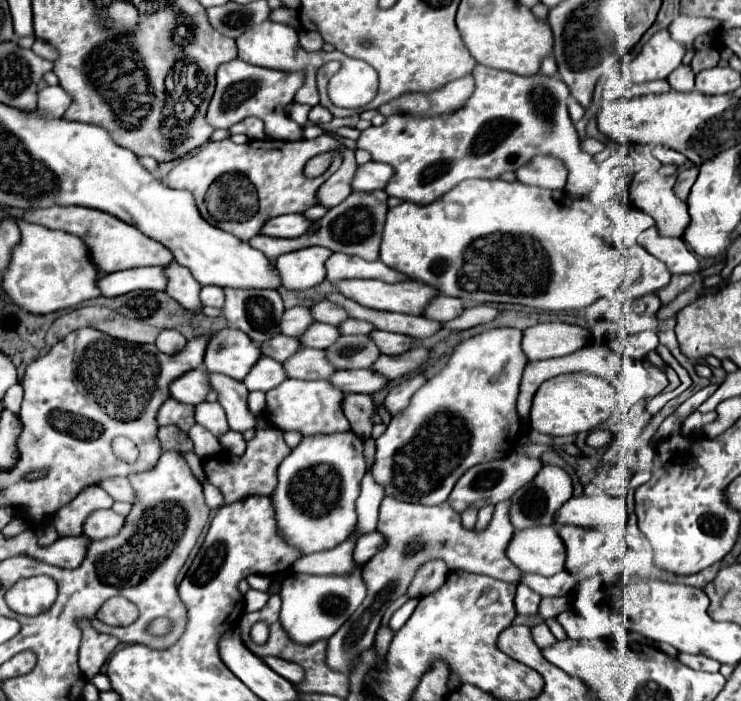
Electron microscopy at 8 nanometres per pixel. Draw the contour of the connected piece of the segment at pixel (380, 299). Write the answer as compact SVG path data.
M344 279L338 281L336 287L342 295L354 299L364 307L410 315L422 315L426 303L438 295L436 289L420 281L390 285L374 279Z

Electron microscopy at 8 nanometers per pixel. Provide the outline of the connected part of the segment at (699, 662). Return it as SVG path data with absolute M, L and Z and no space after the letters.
M680 653L678 659L690 667L690 669L696 669L696 671L710 671L710 673L716 673L720 669L720 663L710 659L710 657L704 657L704 655L690 655L690 653Z

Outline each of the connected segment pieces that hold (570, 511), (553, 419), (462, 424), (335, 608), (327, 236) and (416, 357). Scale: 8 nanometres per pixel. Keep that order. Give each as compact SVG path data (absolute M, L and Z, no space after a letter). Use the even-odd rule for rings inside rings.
M606 493L592 497L572 497L558 511L558 525L580 525L580 527L614 527L626 523L624 499L610 497Z
M568 373L562 377L552 377L540 385L534 395L530 409L530 427L546 435L574 435L582 431L592 431L610 417L614 403L614 389L600 377L586 373Z
M514 327L488 329L462 341L450 355L446 367L442 367L414 393L410 405L404 411L392 415L390 425L376 439L376 461L372 469L374 479L384 485L386 495L422 505L444 503L454 483L468 467L506 457L514 451L520 441L516 397L524 365L528 363L520 341L522 331Z
M354 565L350 575L308 575L308 573L290 573L282 579L282 613L280 623L298 643L314 643L318 639L332 637L342 623L358 609L366 597L366 583L362 577L362 565Z
M382 189L376 191L354 191L350 193L340 205L332 207L322 219L314 221L310 225L310 229L296 237L296 239L276 239L276 237L266 237L266 235L256 235L252 237L248 243L262 251L270 261L276 261L276 257L290 253L290 251L298 251L304 247L312 247L312 245L322 245L330 251L340 251L340 253L352 253L358 255L362 259L368 261L376 261L380 255L380 239L382 239L382 229L384 229L384 219L388 213L388 195Z
M416 347L416 349L410 349L402 355L392 355L392 357L380 355L370 369L386 379L398 379L398 377L418 369L426 359L428 359L428 349Z

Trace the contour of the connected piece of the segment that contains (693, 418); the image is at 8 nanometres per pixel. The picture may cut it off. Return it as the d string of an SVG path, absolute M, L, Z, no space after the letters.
M695 411L692 413L682 425L683 435L690 435L700 431L702 427L711 423L716 418L716 412L700 413Z

